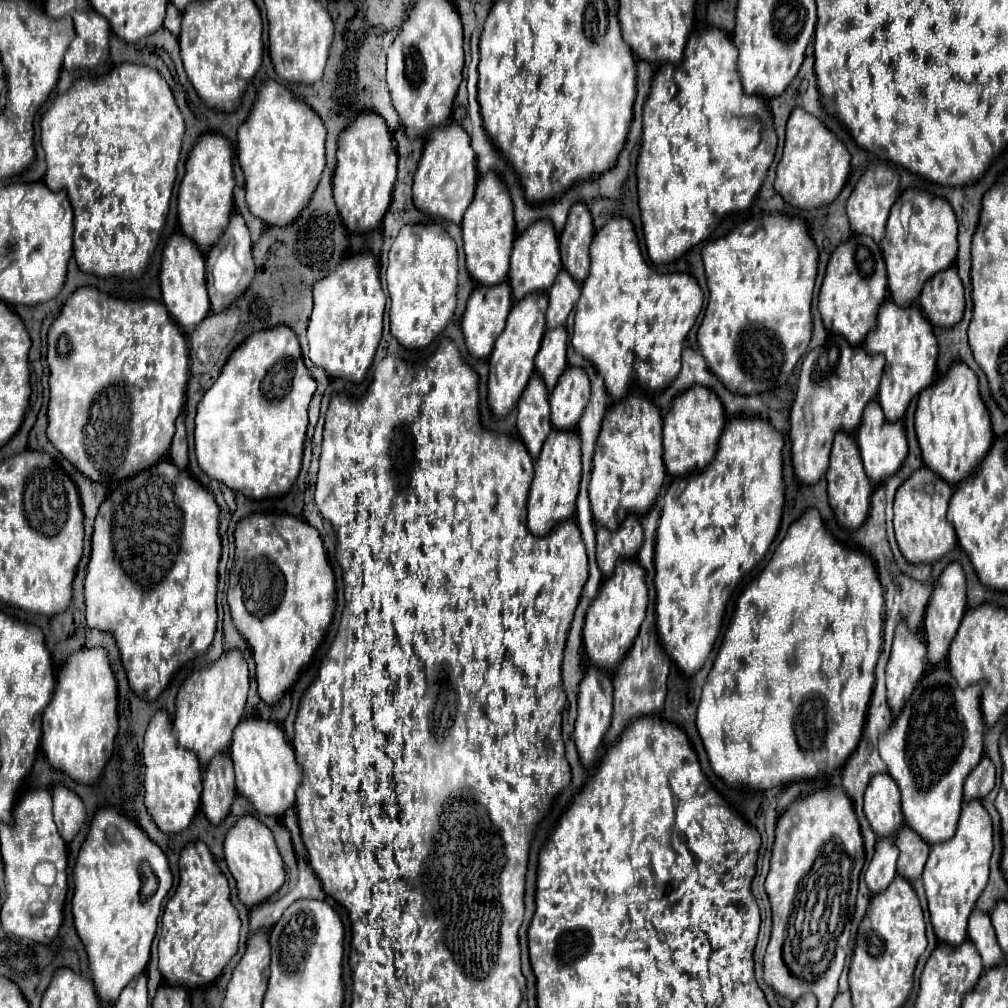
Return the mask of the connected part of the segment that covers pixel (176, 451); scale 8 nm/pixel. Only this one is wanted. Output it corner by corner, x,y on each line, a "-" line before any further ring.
184,412
176,418
176,434
170,446
170,460
180,468
186,470
188,466
188,446
186,446
186,426
184,426

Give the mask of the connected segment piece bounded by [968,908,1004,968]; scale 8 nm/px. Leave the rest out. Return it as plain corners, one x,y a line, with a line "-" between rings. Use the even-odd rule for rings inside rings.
978,908
972,910
970,920
968,920
968,936
976,944
980,956
982,956
984,968
998,966
1004,960
1004,954
996,942
996,932
994,932
990,916
986,912
982,912

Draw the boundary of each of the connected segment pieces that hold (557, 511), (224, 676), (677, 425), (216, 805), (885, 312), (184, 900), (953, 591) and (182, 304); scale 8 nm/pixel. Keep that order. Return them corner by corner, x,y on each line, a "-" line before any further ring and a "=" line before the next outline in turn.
552,430
534,462
534,480
528,494
528,530
534,536
548,534
556,524
574,518
574,502
580,486
580,442
574,430
=
238,648
224,652
222,658
218,658
212,664
206,664
200,670
194,670
192,676
188,676
176,696
176,714
174,714
174,732
178,738
178,744
184,746
186,750
196,752
198,760
202,764
208,764
214,754
224,752
230,746
232,730
240,722
244,704
246,704
246,694
248,694
248,664
242,660
242,652
=
692,386
676,396
670,412
664,418
664,466
668,474
686,476
690,472
704,470
716,452
722,426
724,408
712,390
704,386
=
218,754
210,766
204,770
204,792
202,792
202,808
206,818
212,824
220,824
232,802
234,802
234,768
230,762
230,754
=
884,300
876,314
876,326
868,332
864,340
868,354
884,354
886,366
880,380
878,402
890,422
900,420
910,404
910,400
928,388
936,376
938,344
932,334
932,324
916,306
898,306
892,300
=
190,842
180,852
180,884
168,900
158,942
160,972
168,984
198,988
212,984
238,950
240,916
230,902
228,880
204,842
=
950,562
942,574
938,576
934,584
934,592
930,596
926,616
924,616
924,634
926,634
926,644
928,644
928,660
932,664
938,664
946,658
948,646
962,622
962,616
966,612
966,576
960,566
960,562
=
172,234
164,246
162,252
162,266
160,266
160,288
162,288
162,300
174,318
174,322
180,324
182,330
190,332
194,326
202,322
202,318
208,316
210,312
210,302
206,294
206,264
204,256
186,238
184,234

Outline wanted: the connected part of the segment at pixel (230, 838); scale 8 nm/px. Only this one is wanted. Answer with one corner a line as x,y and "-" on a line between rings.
246,814
238,818
238,822
224,838
224,854
226,854
226,864
230,868
230,874
236,880
236,886
240,892
238,896
248,908
254,908
256,904
268,900
284,884
284,862
274,844
274,836
254,816

